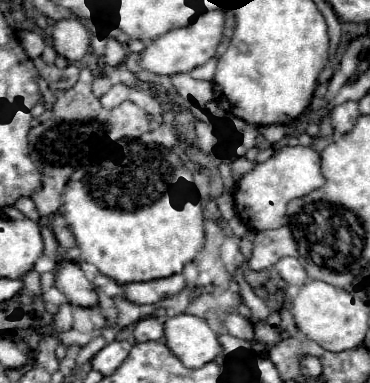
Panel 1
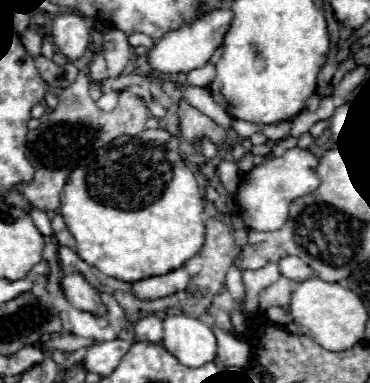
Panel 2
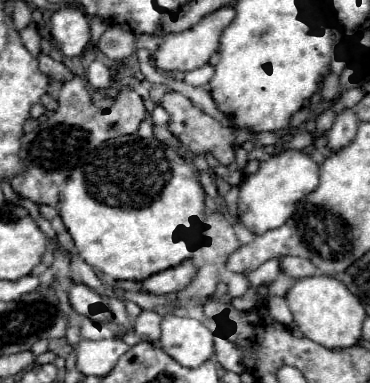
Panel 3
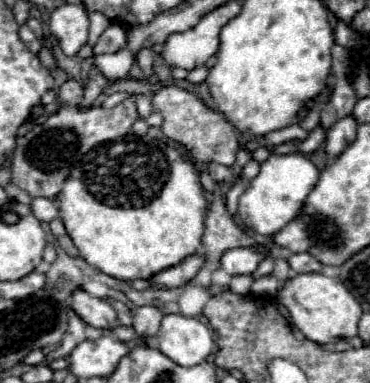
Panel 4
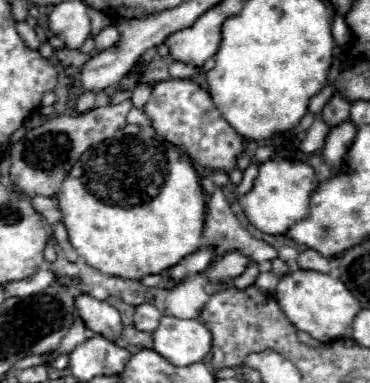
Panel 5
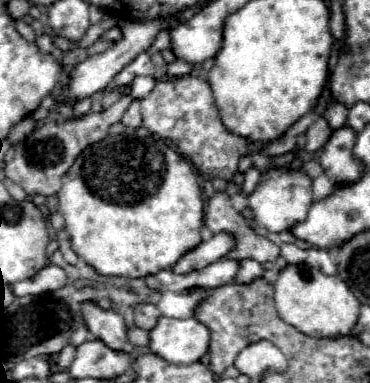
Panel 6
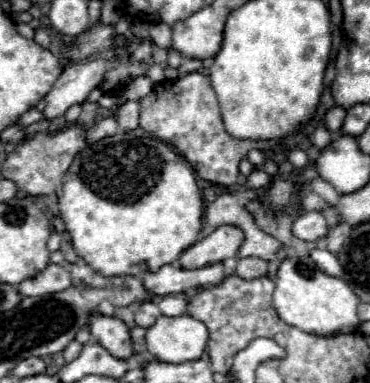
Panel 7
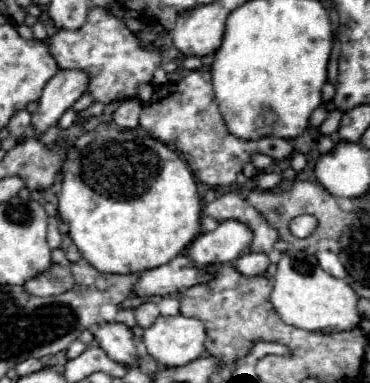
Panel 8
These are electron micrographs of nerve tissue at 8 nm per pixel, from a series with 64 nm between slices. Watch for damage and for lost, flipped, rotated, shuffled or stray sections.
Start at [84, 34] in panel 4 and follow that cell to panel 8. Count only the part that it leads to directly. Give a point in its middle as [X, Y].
[68, 8]

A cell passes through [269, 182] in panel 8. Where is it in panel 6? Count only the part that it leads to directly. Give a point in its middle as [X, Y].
[251, 180]

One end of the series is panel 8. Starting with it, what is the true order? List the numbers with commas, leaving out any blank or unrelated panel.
8, 7, 6, 5, 4, 3, 2, 1

